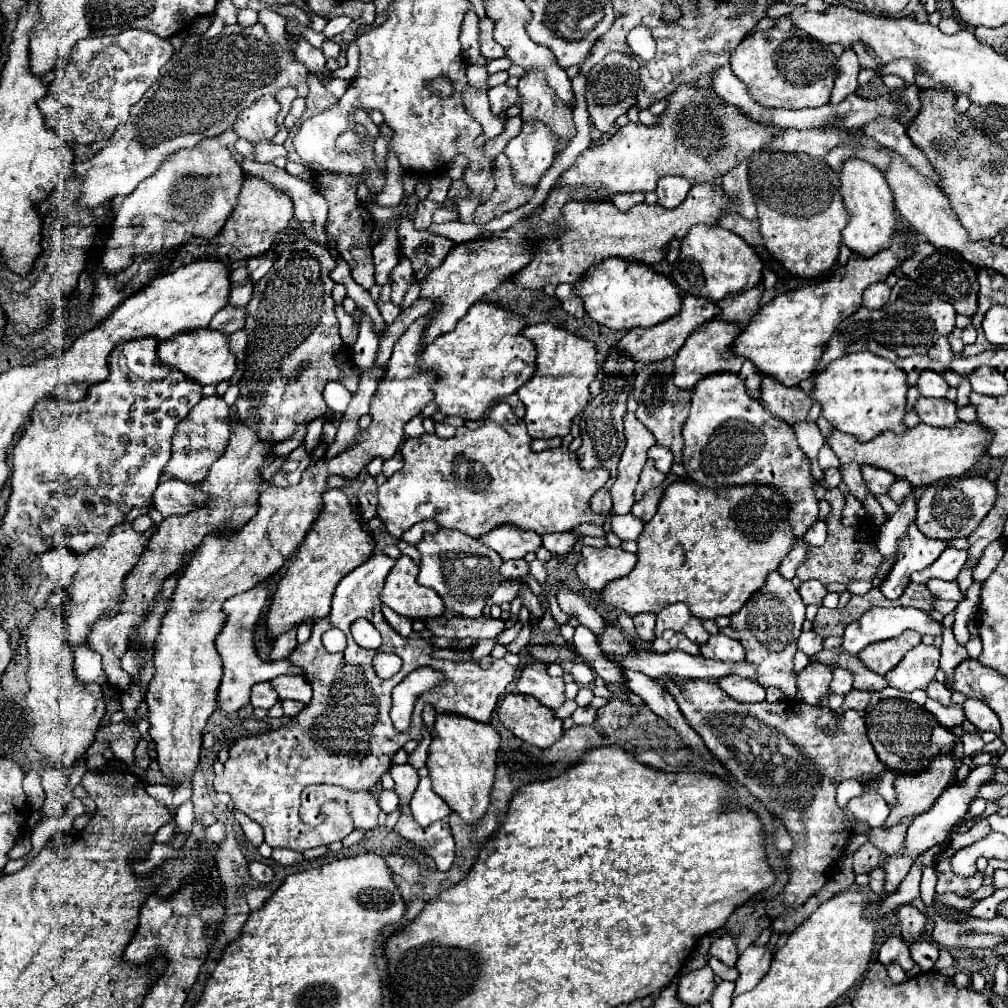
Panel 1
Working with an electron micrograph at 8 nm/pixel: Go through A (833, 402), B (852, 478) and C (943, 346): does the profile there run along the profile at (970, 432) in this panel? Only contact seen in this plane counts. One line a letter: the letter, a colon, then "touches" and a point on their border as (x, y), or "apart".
A: touches (873, 438)
B: touches (852, 462)
C: apart

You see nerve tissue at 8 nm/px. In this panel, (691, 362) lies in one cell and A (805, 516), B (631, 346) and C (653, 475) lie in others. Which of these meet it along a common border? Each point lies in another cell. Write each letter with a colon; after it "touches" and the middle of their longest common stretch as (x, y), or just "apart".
A: touches (714, 373)
B: touches (692, 332)
C: apart

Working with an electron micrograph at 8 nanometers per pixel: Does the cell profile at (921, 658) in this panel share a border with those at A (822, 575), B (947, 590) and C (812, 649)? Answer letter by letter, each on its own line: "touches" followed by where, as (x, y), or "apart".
A: apart
B: apart
C: apart

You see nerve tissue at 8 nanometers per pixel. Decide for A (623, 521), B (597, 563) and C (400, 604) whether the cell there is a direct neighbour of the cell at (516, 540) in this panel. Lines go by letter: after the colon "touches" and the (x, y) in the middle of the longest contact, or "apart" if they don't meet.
A: apart
B: apart
C: apart

